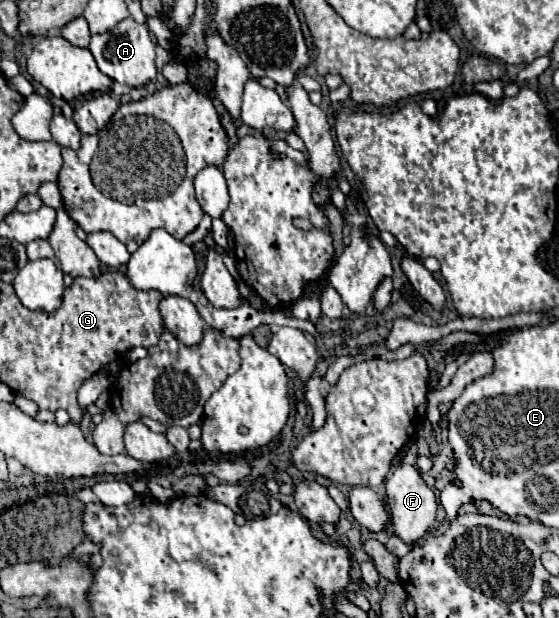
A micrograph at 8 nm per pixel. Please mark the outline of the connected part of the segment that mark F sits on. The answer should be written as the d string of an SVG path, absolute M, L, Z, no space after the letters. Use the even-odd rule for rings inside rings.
M400 464L386 480L386 498L394 518L394 534L398 534L406 544L416 542L426 534L426 530L436 522L438 502L434 490L422 480L418 468L410 464Z

